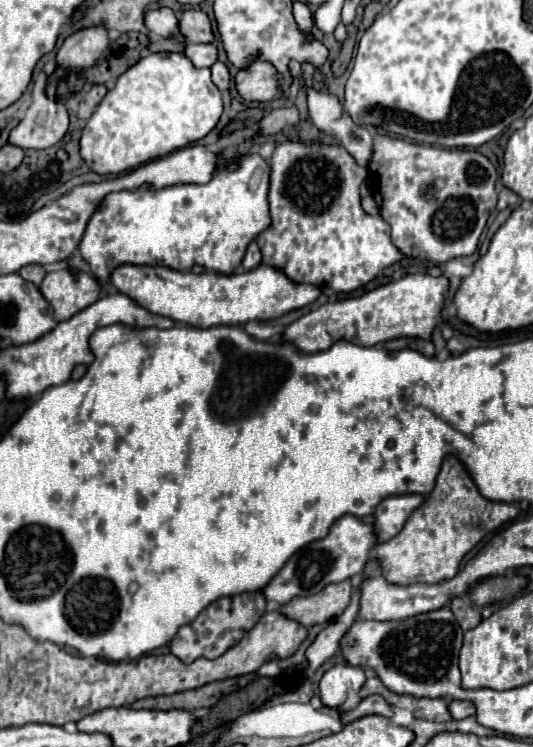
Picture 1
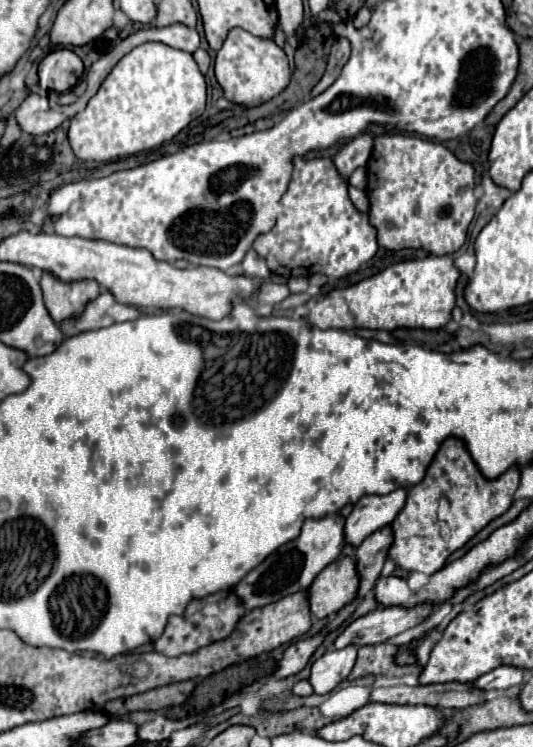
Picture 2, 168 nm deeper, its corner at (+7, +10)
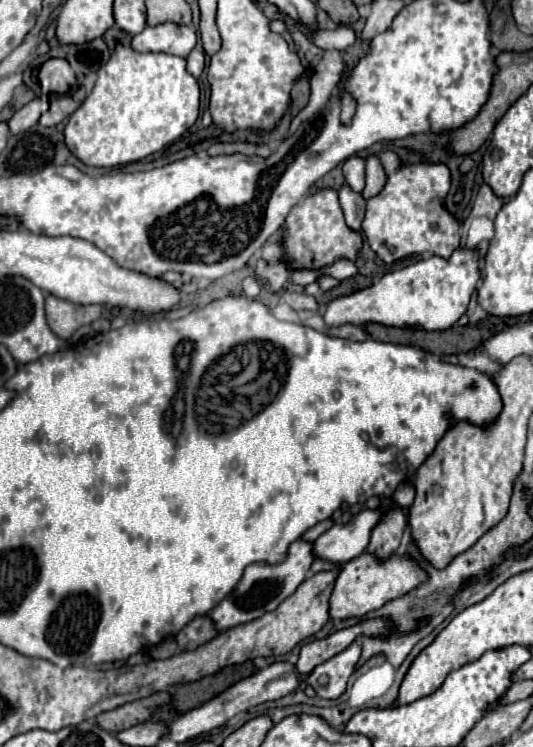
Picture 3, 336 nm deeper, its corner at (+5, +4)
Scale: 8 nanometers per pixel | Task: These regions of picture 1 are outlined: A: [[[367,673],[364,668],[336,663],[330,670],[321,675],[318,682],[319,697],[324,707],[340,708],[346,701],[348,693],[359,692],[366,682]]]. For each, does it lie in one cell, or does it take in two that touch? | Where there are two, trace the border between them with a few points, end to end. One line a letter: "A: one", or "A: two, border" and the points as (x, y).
A: one

